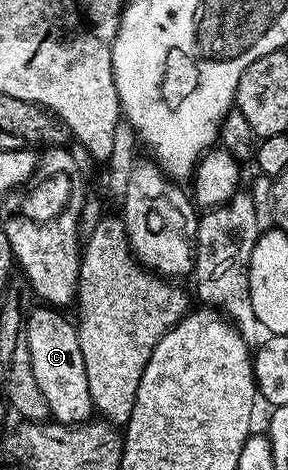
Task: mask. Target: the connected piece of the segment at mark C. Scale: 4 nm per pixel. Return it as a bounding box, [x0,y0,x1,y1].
[25,305,95,425]

